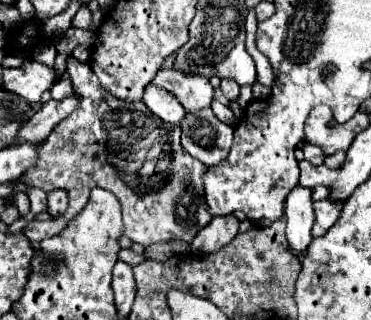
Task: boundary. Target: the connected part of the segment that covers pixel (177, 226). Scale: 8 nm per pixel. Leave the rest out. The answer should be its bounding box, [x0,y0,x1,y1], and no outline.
[18,56,212,246]

